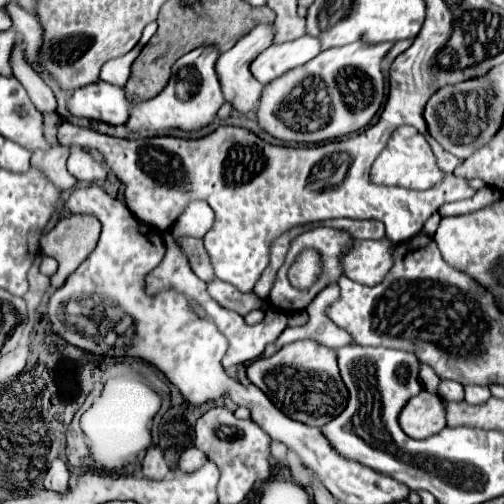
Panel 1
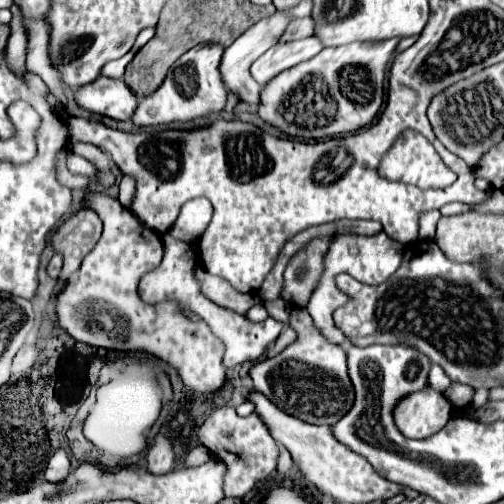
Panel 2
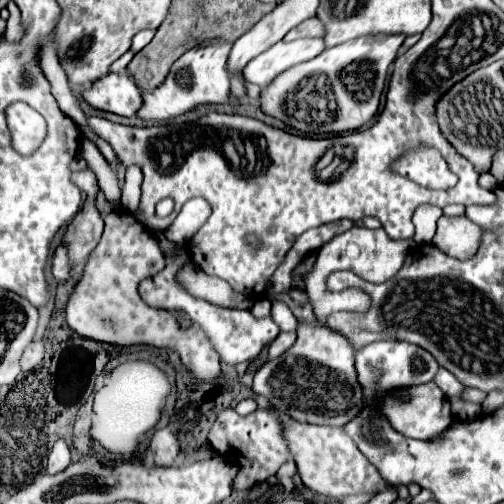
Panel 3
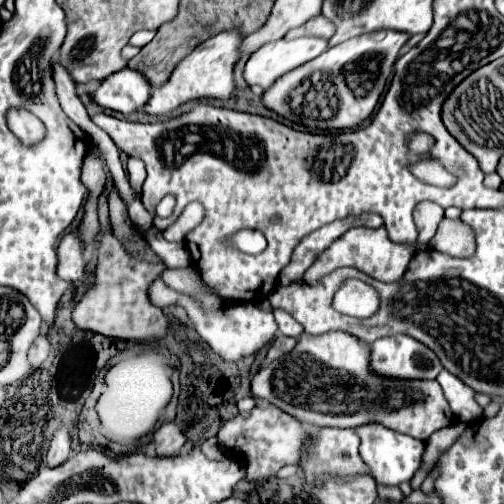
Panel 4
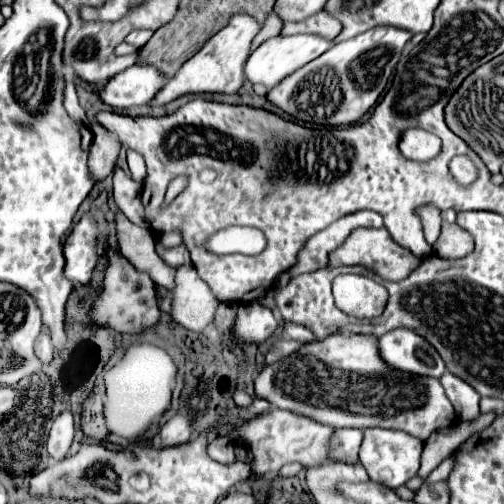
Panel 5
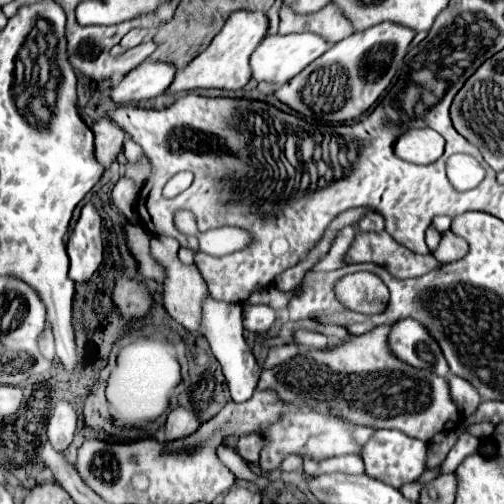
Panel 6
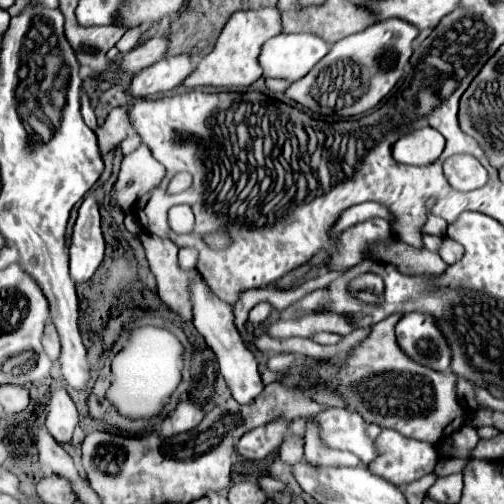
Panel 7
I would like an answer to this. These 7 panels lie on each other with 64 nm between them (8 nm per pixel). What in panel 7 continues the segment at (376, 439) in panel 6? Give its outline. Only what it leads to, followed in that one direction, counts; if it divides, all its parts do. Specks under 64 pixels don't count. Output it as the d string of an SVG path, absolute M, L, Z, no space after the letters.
M382 430L380 436L374 440L374 444L376 444L376 460L372 460L372 464L368 466L370 472L396 486L410 484L422 478L422 474L430 474L438 460L437 449L433 444L406 438L396 430Z

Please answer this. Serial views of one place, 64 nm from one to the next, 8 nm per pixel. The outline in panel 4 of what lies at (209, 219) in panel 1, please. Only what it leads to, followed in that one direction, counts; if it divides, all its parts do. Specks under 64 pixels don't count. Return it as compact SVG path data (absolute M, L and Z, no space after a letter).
M192 202L186 206L186 212L178 216L178 220L172 224L172 228L164 230L164 238L170 242L182 242L184 236L196 228L204 218L204 206L200 202Z

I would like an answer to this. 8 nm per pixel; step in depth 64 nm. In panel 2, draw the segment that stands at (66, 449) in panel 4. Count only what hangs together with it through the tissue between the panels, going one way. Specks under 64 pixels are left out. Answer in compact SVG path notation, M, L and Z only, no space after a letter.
M58 450L50 458L50 462L48 462L48 468L44 472L44 478L48 482L54 482L56 484L56 482L64 480L64 476L68 476L68 472L70 472L70 458L68 458L68 454L64 450Z

